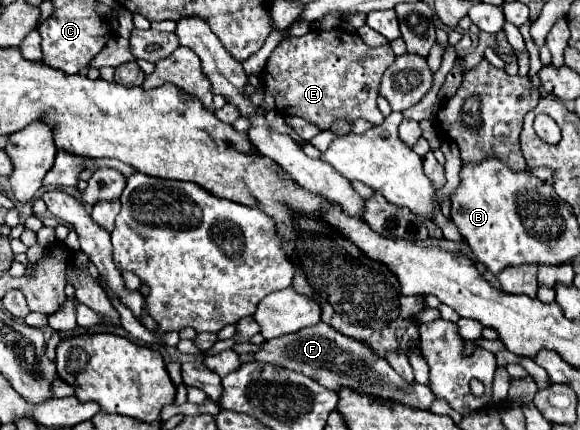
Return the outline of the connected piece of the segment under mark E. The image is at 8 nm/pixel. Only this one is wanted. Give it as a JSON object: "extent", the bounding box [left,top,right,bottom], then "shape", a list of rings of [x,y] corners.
{"extent":[262,28,394,130],"shape":[[[344,28],[310,30],[300,38],[284,40],[270,54],[262,78],[282,116],[300,116],[322,130],[328,130],[340,118],[364,118],[376,126],[384,120],[376,108],[380,78],[394,60],[390,44],[370,48],[358,34],[348,34]]]}

